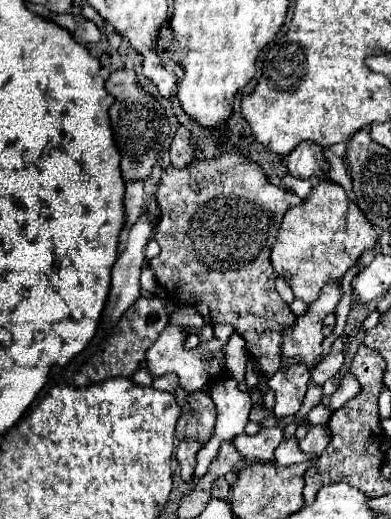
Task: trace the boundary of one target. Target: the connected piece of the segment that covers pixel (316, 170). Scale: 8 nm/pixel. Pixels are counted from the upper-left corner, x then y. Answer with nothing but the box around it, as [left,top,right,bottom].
[282,141,328,179]

